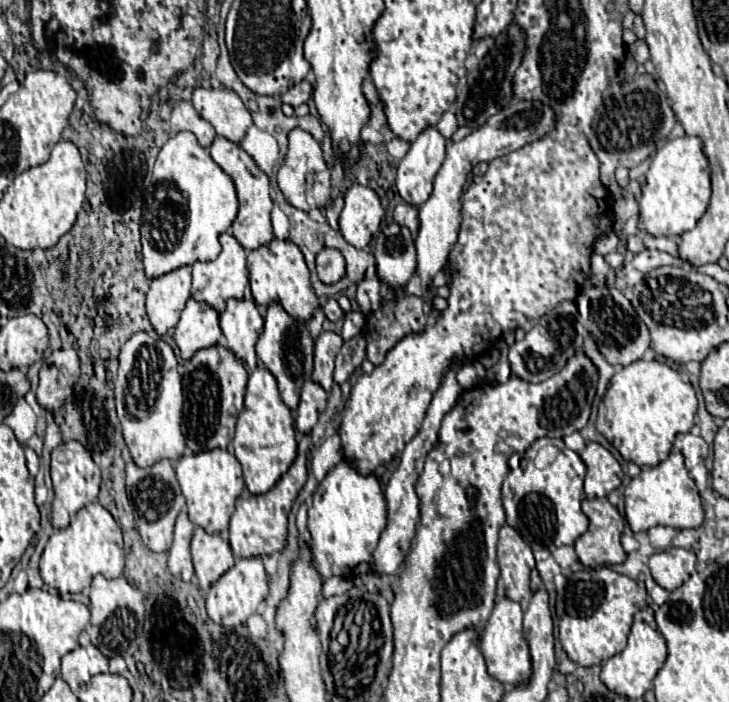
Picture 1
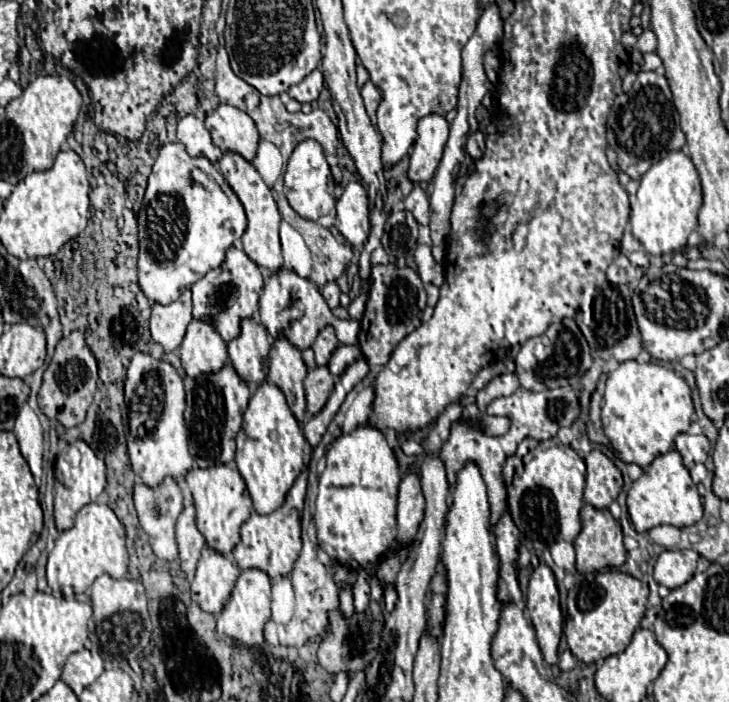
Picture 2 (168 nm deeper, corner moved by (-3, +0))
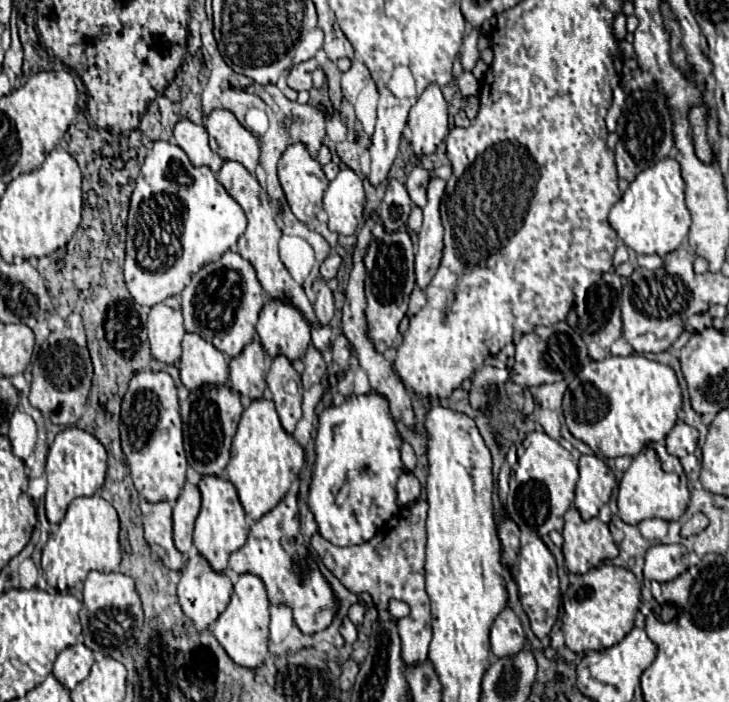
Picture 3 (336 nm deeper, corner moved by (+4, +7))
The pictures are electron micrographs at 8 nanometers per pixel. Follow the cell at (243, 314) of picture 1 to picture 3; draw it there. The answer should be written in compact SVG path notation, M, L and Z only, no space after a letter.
M257 340L229 362L229 386L249 400L259 400L265 392L265 360L267 354Z

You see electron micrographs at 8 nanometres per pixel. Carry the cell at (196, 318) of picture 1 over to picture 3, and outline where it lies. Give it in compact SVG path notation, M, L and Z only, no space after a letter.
M185 334L183 356L179 362L181 382L187 390L197 390L199 386L225 386L229 378L229 360L225 354L213 348L197 334Z

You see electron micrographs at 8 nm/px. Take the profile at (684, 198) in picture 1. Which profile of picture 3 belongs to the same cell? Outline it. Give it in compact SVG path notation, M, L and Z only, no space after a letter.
M673 158L659 160L657 164L643 170L627 188L623 198L611 208L609 224L627 248L637 254L659 254L673 252L689 232L691 216L685 206L685 182L681 178L679 162Z

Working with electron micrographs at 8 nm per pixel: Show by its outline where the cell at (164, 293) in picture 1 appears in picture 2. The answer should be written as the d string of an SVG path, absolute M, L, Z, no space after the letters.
M184 289L176 301L170 305L152 305L150 317L150 333L156 343L164 347L164 351L174 351L186 333L186 325L192 319L192 303L190 289Z

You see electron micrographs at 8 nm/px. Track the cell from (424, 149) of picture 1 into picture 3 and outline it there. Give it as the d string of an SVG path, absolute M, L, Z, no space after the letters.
M429 84L409 110L407 126L413 130L411 146L417 156L433 154L441 144L447 128L447 102L437 84Z

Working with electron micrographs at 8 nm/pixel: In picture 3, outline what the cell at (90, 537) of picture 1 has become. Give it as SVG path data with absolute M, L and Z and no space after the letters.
M99 494L89 498L75 498L61 524L49 534L49 542L43 548L43 572L49 578L51 588L71 590L77 582L83 582L91 570L113 572L121 562L119 546L119 518L115 508Z

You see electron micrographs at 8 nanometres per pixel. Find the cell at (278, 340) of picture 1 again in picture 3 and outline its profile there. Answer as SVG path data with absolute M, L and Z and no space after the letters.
M277 356L271 362L271 370L267 374L267 388L273 394L273 402L277 408L277 414L281 418L283 428L293 434L295 424L301 418L301 378L291 366L291 362L285 356Z

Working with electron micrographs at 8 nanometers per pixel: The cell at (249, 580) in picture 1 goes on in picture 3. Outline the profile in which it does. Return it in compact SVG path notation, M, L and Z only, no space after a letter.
M253 574L239 576L231 602L227 610L211 626L211 632L215 634L217 642L225 648L225 652L235 664L251 670L261 666L261 662L267 656L267 640L269 640L269 598L265 586L261 584L261 578Z

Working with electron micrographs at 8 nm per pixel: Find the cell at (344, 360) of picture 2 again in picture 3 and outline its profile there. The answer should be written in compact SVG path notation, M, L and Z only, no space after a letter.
M225 160L223 162L223 168L219 170L217 174L217 180L223 184L223 188L237 200L237 204L243 208L245 216L247 216L247 230L245 234L239 238L237 242L237 248L239 248L239 254L251 262L251 266L255 268L255 274L257 274L257 280L261 282L267 298L271 300L281 300L281 302L287 302L287 304L293 304L293 308L297 308L305 320L309 322L311 326L311 340L315 344L317 350L325 352L329 342L335 340L335 334L327 328L327 326L319 326L317 324L317 318L315 318L315 312L313 312L313 306L309 302L309 298L305 296L305 290L301 284L293 282L293 278L289 276L287 268L283 266L281 258L279 258L279 238L281 238L281 230L277 228L275 220L273 220L273 212L271 212L271 206L269 206L269 198L267 198L267 192L259 186L257 178L253 174L247 172L245 166L241 166L239 162L231 162L231 160Z

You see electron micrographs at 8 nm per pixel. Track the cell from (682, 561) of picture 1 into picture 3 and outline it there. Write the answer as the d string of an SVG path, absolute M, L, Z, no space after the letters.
M657 544L645 554L643 574L647 580L669 582L689 566L689 550L683 544Z

